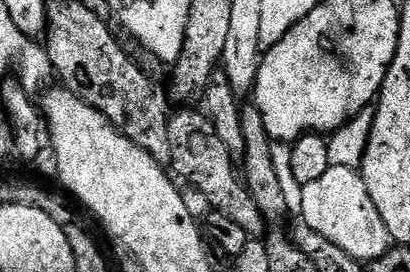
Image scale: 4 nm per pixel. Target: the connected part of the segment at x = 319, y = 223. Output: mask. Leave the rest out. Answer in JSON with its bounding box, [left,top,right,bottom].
[299,166,391,253]

